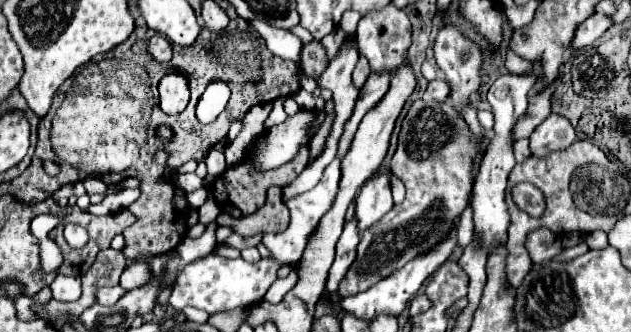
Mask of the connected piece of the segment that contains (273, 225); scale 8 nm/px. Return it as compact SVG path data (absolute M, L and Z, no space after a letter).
M271 187L267 203L253 215L235 219L227 213L221 213L215 219L217 225L231 227L241 237L253 237L255 233L281 233L289 227L289 209L281 201L281 187Z

